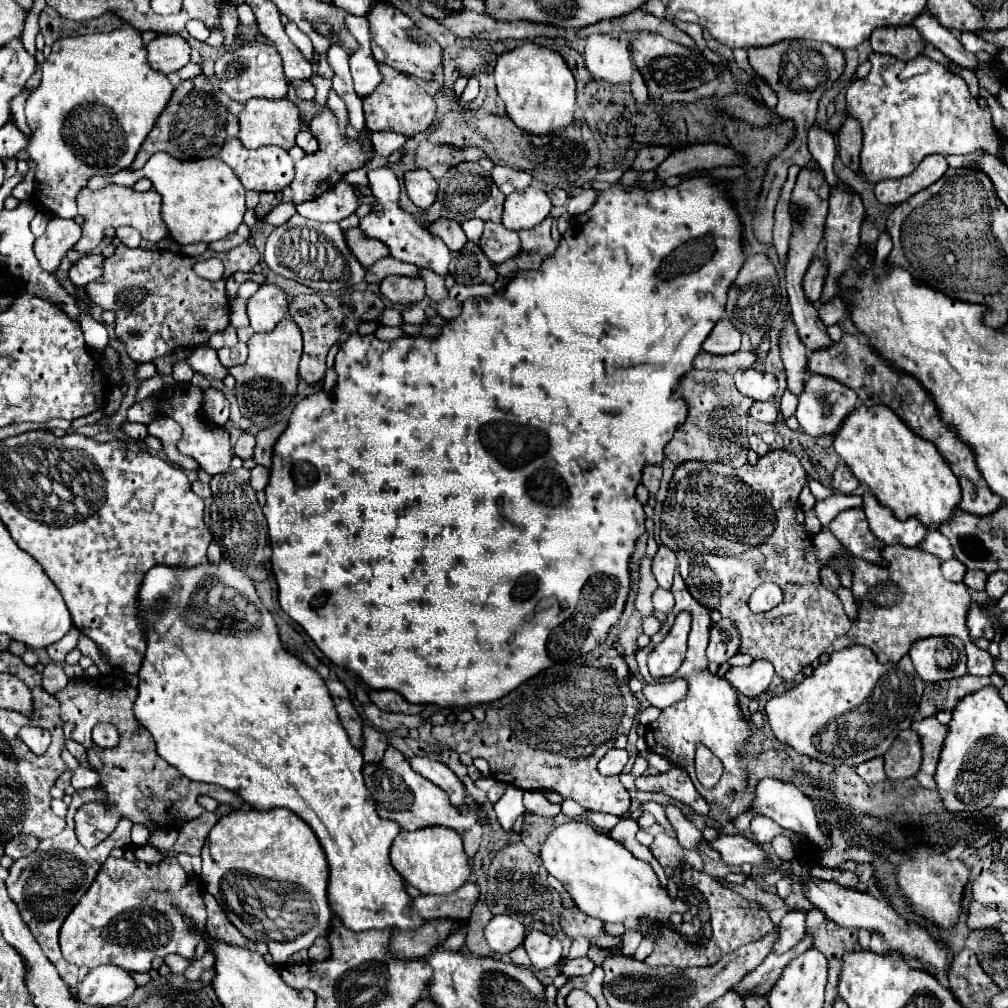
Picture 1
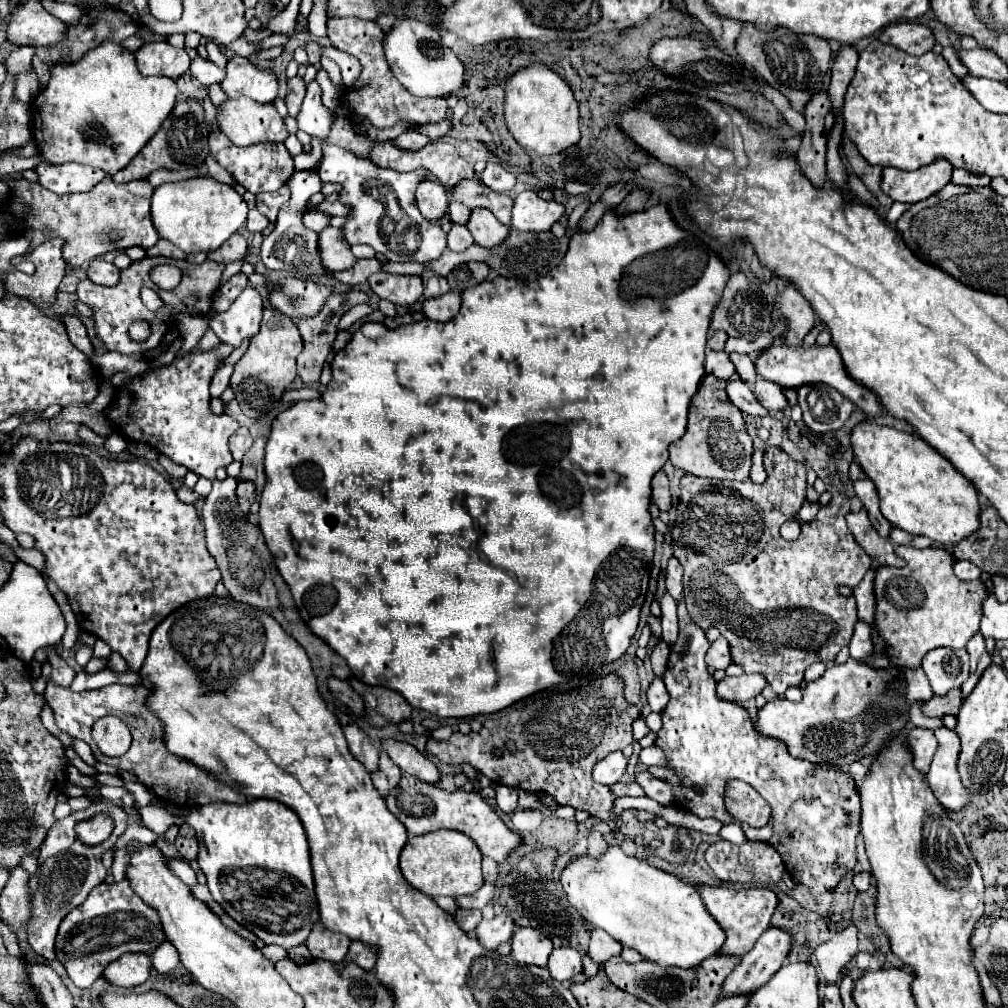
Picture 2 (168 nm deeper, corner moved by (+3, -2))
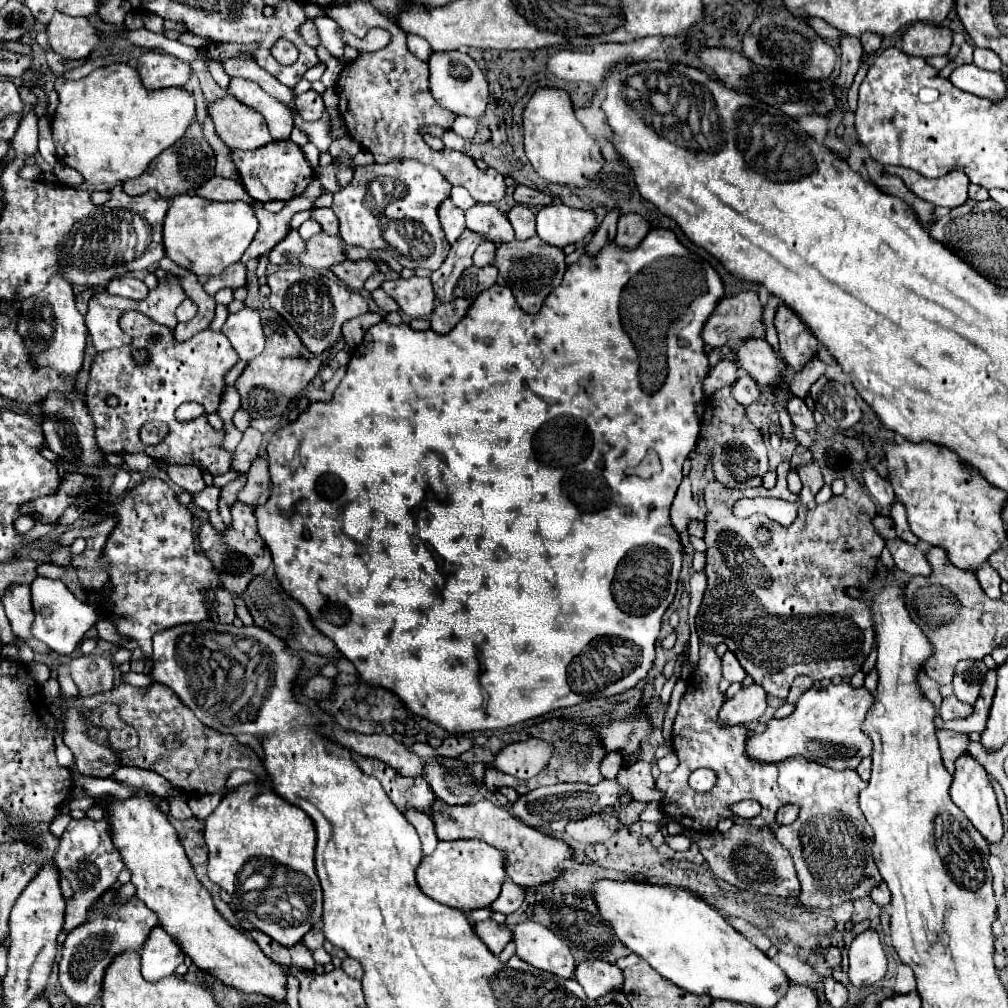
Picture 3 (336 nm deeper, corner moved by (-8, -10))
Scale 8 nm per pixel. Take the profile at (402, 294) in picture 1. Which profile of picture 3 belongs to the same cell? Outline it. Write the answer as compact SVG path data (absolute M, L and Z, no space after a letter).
M411 277L397 281L383 281L381 289L397 301L403 313L409 317L429 317L435 307L435 295L427 277Z

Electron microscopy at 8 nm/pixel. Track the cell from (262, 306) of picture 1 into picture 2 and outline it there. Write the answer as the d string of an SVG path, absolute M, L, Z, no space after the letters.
M246 287L228 311L218 313L210 327L220 337L220 341L238 347L244 339L252 339L262 321L262 297L258 289Z

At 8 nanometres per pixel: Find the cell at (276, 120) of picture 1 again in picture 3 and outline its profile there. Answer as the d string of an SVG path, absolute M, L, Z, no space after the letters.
M233 95L209 103L207 109L213 117L217 135L229 149L251 151L273 141L263 115L237 101Z

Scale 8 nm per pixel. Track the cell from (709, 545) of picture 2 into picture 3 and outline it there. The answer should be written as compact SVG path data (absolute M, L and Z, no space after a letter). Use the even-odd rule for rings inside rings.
M779 463L777 485L773 489L757 487L753 495L725 489L717 481L705 487L707 589L697 613L699 639L711 647L725 643L747 675L781 701L787 699L789 687L799 675L817 681L835 675L847 679L865 661L875 645L871 611L865 601L851 599L845 589L869 585L885 547L885 541L871 525L877 507L857 479L845 477L843 495L832 496L822 504L822 510L821 504L809 510L799 495L787 489L789 469L791 463ZM745 495L795 501L799 515L791 527L781 527L765 515L739 519L733 515L733 505ZM759 527L773 531L773 539L769 539L773 543L759 543Z

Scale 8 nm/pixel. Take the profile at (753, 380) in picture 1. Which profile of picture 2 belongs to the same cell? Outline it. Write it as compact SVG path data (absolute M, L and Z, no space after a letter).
M766 383L766 395L758 397L758 401L768 409L768 411L784 411L788 409L788 399L784 395L784 389L774 385L774 383Z

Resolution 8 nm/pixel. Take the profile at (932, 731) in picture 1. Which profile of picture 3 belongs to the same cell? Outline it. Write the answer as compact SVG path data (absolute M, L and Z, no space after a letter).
M967 753L961 755L961 757L955 761L955 773L953 773L953 783L951 783L949 795L951 795L951 801L967 815L967 819L973 823L973 827L975 827L989 843L995 843L995 841L1001 839L1001 835L1003 835L1003 819L1001 819L999 807L997 807L997 799L995 799L993 787L991 787L991 783L987 781L987 771L983 769L981 763L977 763L977 759L973 759L973 757L967 755Z

